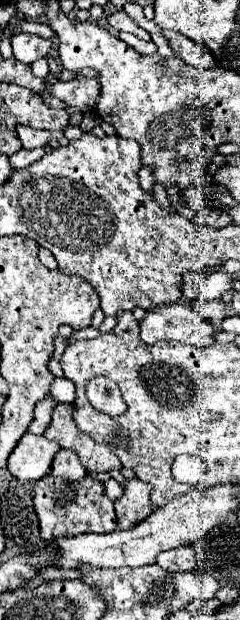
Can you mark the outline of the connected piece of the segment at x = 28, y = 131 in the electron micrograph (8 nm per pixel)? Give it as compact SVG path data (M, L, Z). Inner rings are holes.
M17 126L17 136L21 140L21 146L31 148L45 148L51 138L63 138L63 132L47 132L47 130L35 130L29 126Z

